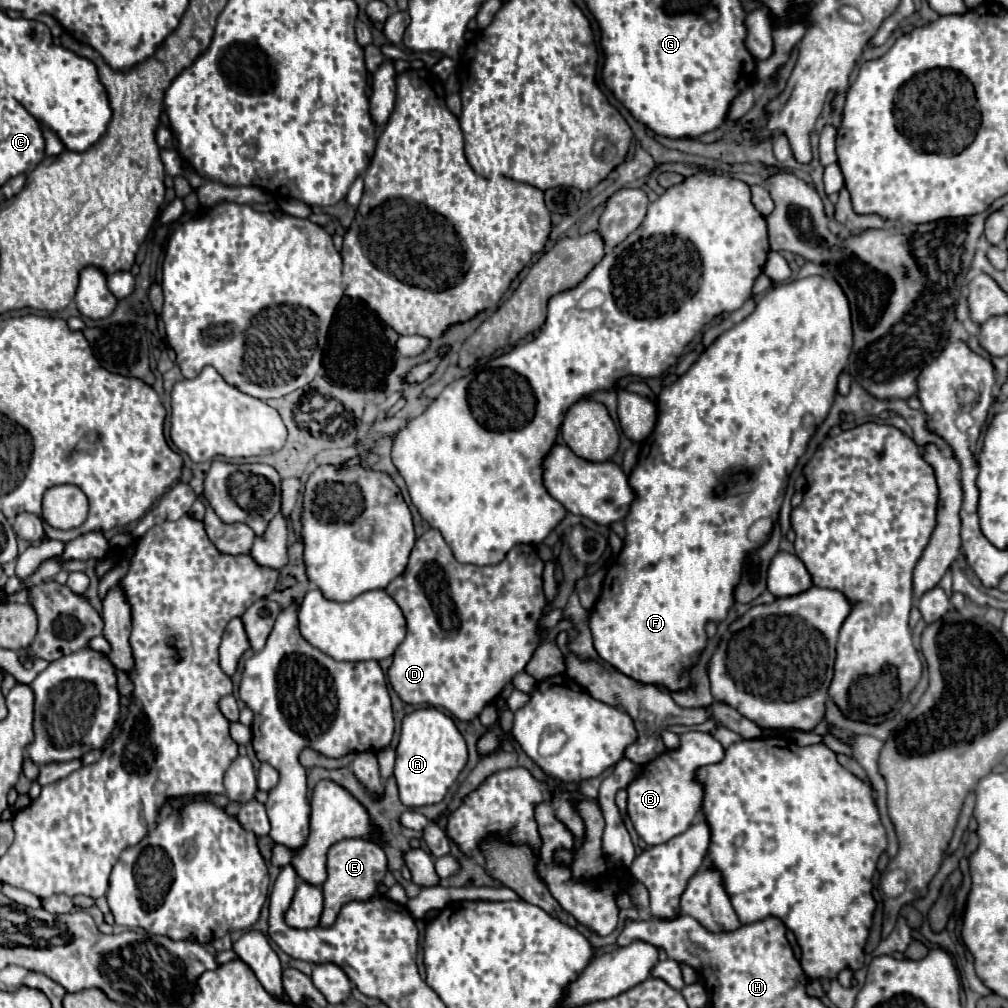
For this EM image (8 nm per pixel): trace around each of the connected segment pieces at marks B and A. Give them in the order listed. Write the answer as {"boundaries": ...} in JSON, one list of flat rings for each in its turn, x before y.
{"boundaries":[[[682,733,680,735,680,747,666,751,664,755,658,755,654,761,650,761,642,773,630,781,626,787,628,791,628,817,634,823,636,833,648,843,648,845,660,845,670,841,672,837,684,833,690,825,702,819,700,807,702,807,702,785,696,783,694,771,700,765,712,765,722,761,724,751,722,745,706,733]],[[418,709,402,719,400,741,396,747,394,777,400,789,400,799,406,807,422,807,440,803,448,787,456,781,466,765,468,751,464,737,458,733,454,721,438,709]]]}

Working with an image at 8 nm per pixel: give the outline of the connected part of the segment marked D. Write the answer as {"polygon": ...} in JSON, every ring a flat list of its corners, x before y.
{"polygon":[[430,527,424,531,414,543,406,571,386,587,386,593,402,609,408,627,388,669,388,681,396,695,410,705,426,703,446,709,458,721,476,719,500,695,506,683,526,671,526,665,538,649,538,629,546,605,542,571,544,561,538,557,534,545,516,545,500,563,478,567,458,563,438,529]]}

